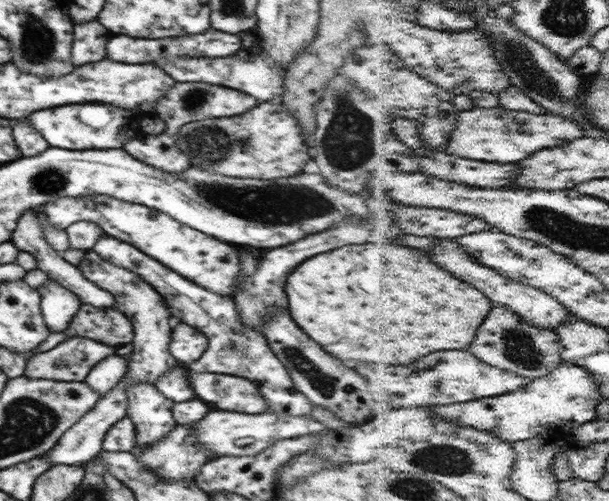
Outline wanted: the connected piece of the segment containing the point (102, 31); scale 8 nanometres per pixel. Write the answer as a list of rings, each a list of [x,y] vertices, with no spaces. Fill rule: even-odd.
[[[100,18],[73,27],[72,62],[76,66],[106,58],[106,42],[110,32],[98,22]]]

